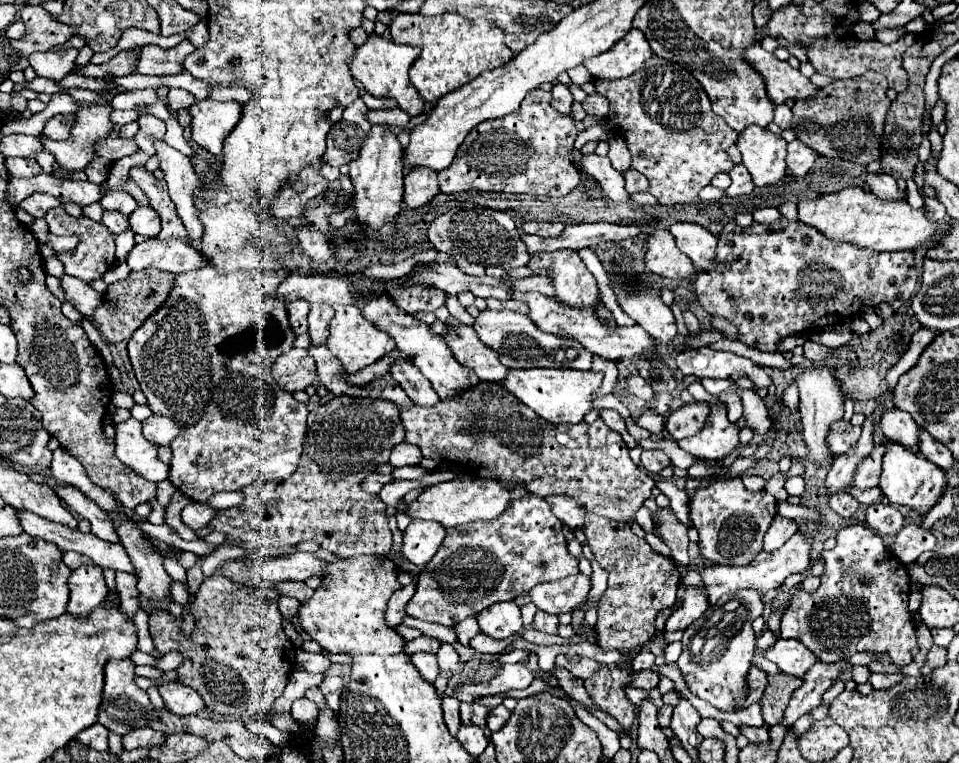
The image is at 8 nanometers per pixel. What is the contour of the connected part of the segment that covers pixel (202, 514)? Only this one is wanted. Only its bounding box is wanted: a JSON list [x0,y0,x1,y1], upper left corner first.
[182,502,218,530]

